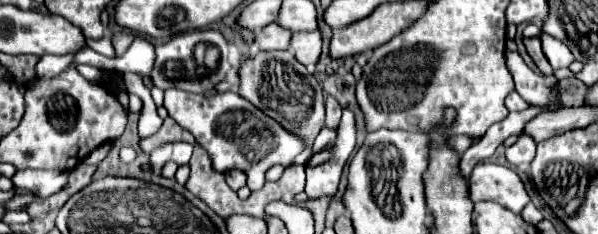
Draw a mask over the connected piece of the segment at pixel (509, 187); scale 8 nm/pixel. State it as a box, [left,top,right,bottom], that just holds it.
[469,164,529,214]

